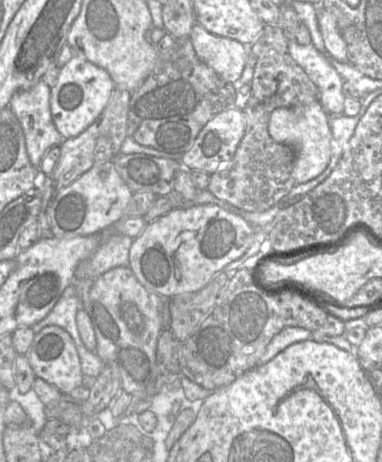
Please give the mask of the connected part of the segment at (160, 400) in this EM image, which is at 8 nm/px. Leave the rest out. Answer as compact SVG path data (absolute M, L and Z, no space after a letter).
M182 387L177 390L162 388L159 393L152 397L152 403L148 409L157 417L155 429L151 433L148 433L153 442L165 442L169 431L177 418L172 409L173 404L176 401L181 402L180 412L187 408L198 412L203 403L202 400L190 401L187 399Z

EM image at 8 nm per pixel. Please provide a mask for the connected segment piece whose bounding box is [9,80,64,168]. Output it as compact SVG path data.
M41 80L29 90L17 91L9 104L22 126L26 150L36 168L50 148L64 141L53 122L50 96L51 87Z

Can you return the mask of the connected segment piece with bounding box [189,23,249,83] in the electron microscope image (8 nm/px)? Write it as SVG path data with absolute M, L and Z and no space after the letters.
M195 23L189 38L197 56L227 82L240 79L249 49L236 40L218 36Z

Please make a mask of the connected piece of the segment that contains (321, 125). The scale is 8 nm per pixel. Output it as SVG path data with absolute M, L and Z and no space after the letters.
M319 101L302 108L275 109L270 115L268 132L274 141L288 145L294 150L292 177L296 185L314 179L326 169L331 157L332 133L329 114Z

